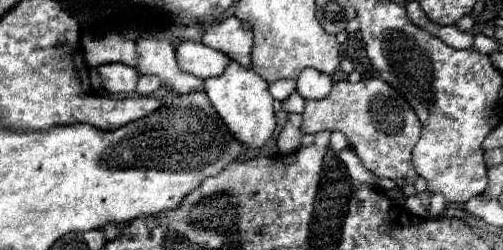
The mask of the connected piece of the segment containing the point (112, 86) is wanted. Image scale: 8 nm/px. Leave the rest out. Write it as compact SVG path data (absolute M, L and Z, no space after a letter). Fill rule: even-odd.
M108 63L96 69L100 81L108 93L134 93L138 83L138 71L124 63Z

